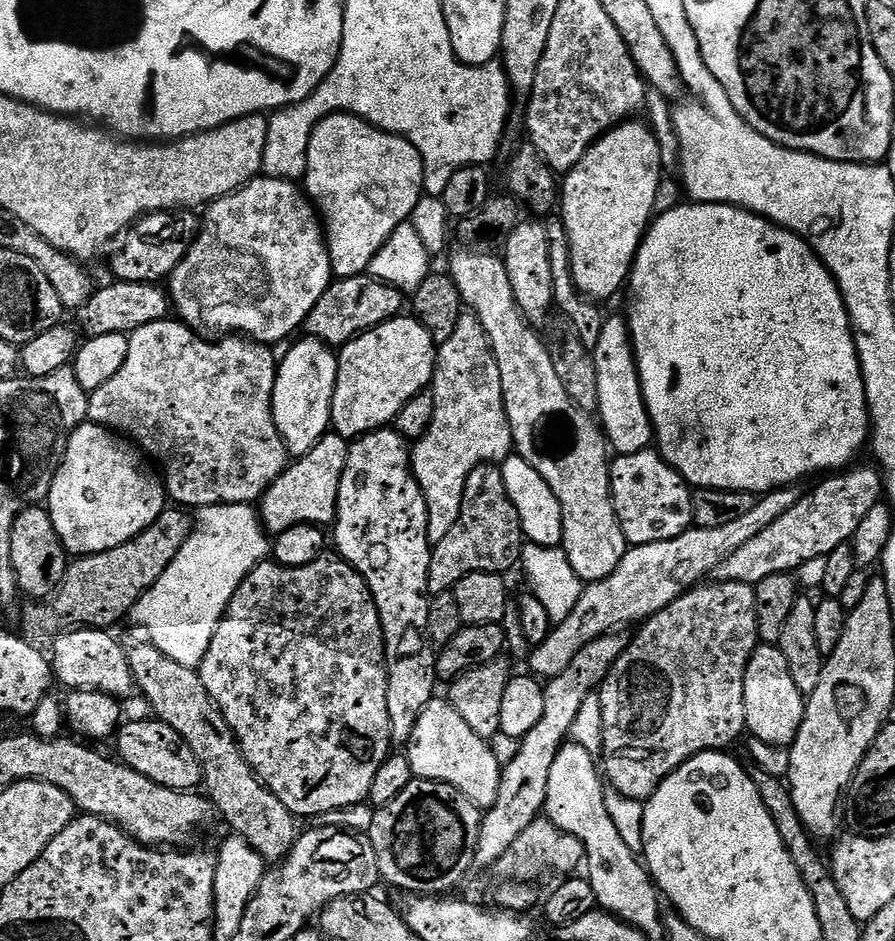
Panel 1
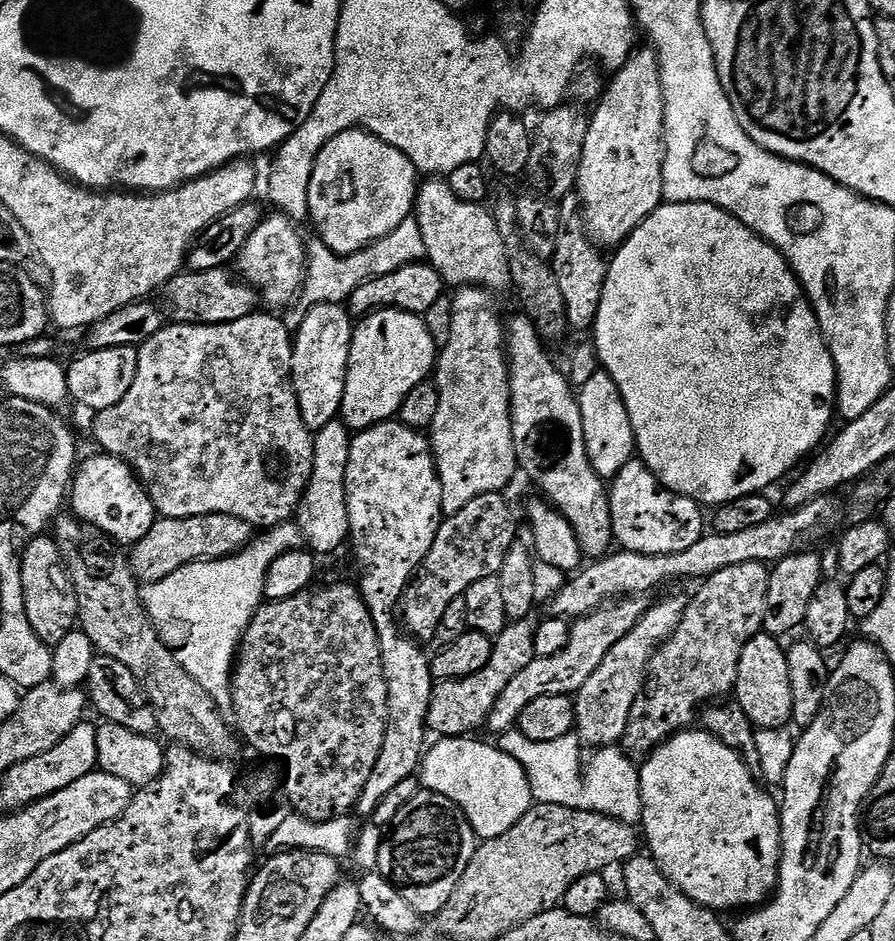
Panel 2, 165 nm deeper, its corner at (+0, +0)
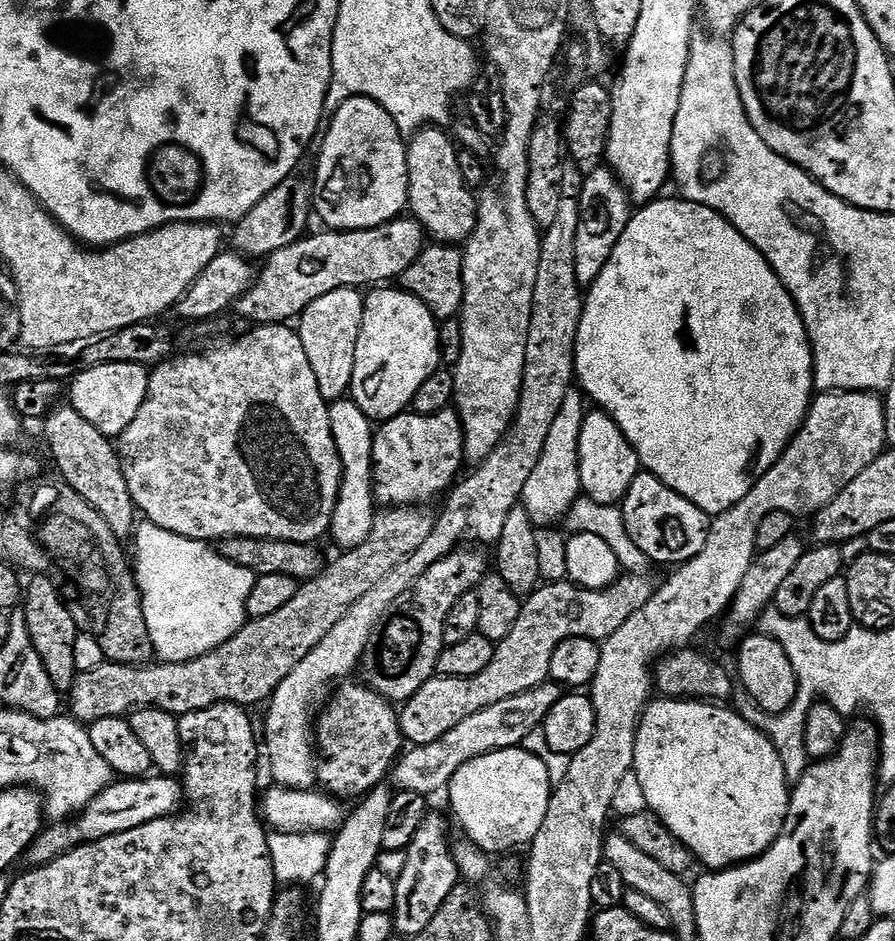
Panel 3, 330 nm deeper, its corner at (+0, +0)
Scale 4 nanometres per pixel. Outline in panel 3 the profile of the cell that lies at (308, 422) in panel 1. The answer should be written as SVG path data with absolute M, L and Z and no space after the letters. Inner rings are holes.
M339 288L322 294L298 317L300 341L310 358L310 370L318 378L318 390L329 402L345 399L352 386L354 374L354 350L358 346L358 334L362 330L365 293L359 288Z

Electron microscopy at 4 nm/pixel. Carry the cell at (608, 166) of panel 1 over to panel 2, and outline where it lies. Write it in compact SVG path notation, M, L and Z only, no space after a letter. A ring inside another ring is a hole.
M651 46L637 47L630 59L621 68L615 69L613 80L607 81L604 94L595 105L596 113L593 111L590 116L588 133L586 134L586 146L582 150L582 166L580 167L580 182L578 194L582 199L585 215L589 225L589 231L593 234L593 239L597 245L605 249L612 250L627 240L628 235L638 227L639 224L650 215L655 208L660 207L664 200L664 90L662 88L662 78L660 77L660 57L655 48Z

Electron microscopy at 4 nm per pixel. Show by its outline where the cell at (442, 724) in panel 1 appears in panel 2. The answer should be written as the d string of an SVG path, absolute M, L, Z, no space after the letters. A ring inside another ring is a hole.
M446 736L437 739L425 751L418 779L429 792L450 798L464 812L464 817L481 841L493 840L532 809L530 782L518 762L510 758L495 743L483 744L468 736Z

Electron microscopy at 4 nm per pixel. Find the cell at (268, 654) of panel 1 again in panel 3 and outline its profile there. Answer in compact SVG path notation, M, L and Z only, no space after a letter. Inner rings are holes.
M367 684L339 685L314 725L314 744L322 757L318 780L323 791L344 802L355 801L389 779L402 752L400 717L397 709Z

